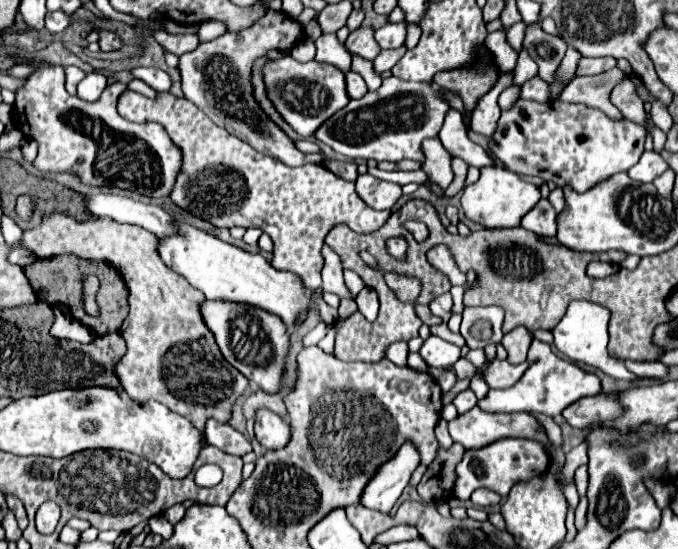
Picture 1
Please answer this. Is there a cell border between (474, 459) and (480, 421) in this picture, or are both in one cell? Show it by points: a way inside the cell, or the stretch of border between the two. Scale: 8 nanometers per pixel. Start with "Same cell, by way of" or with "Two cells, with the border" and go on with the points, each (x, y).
Two cells, with the border (466, 449), (483, 448), (483, 446), (488, 446), (503, 438), (524, 438), (540, 442), (549, 454)

